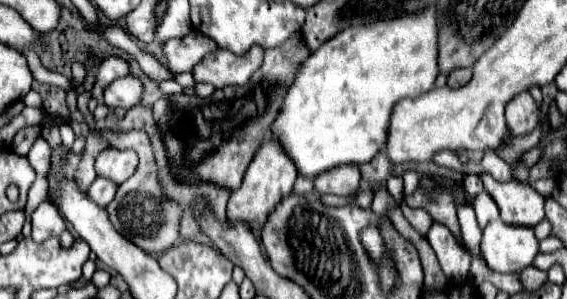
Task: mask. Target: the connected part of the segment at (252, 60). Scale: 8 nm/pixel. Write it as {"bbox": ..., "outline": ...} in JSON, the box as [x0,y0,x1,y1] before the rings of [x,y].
{"bbox":[192,48,264,88],"outline":[[[218,48],[192,70],[192,76],[196,82],[210,82],[216,88],[224,88],[230,84],[242,86],[262,64],[262,54],[264,50],[260,48],[250,48],[246,56],[236,56],[226,48]]]}

